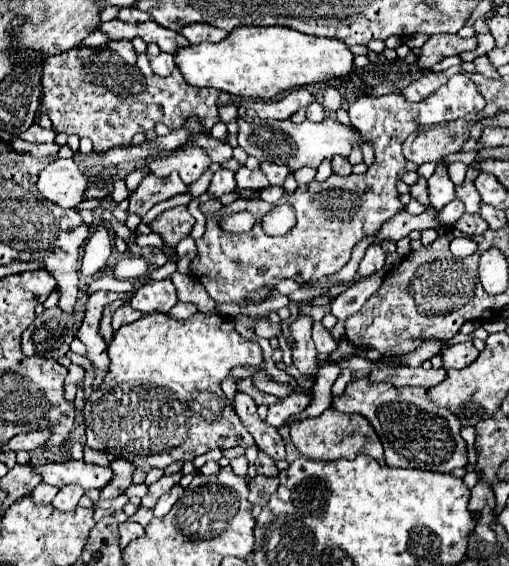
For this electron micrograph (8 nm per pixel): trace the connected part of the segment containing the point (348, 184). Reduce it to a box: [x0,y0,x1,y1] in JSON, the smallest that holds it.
[191,74,485,304]

